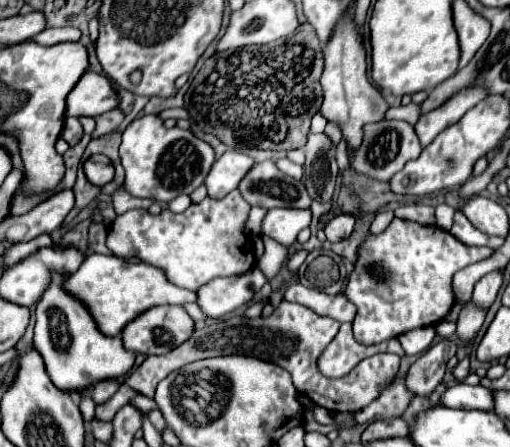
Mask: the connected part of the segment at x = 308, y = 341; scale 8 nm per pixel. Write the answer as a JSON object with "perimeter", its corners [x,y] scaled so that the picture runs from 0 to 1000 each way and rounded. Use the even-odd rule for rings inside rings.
{"perimeter":[[[551,673],[527,709],[512,705],[504,714],[488,714],[473,705],[473,709],[453,709],[386,732],[378,740],[378,754],[371,754],[371,763],[355,767],[347,781],[324,794],[292,794],[245,848],[245,857],[269,879],[284,888],[300,888],[308,857],[320,843],[327,843],[335,830],[355,826],[367,812],[406,799],[429,799],[429,794],[484,794],[539,812],[559,830],[567,830],[582,875],[602,884],[625,911],[637,911],[649,924],[700,924],[712,911],[720,911],[727,897],[735,897],[743,870],[775,843],[775,834],[782,830],[782,794],[743,790],[735,799],[720,799],[704,817],[696,817],[688,834],[680,834],[676,843],[645,848],[622,826],[622,803],[629,799],[629,790],[637,785],[637,776],[649,767],[663,740],[665,723],[653,718],[649,709],[629,709],[586,678]]]}

